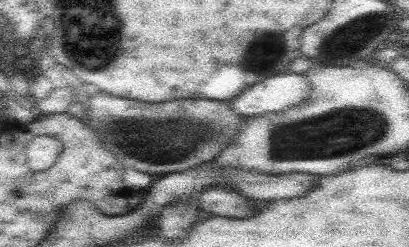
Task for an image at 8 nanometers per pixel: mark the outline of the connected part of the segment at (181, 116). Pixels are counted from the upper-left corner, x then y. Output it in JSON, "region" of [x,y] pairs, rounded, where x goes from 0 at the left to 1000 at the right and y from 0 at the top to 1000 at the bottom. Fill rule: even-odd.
{"region":[[[230,364],[213,417],[210,506],[247,555],[252,591],[279,619],[301,676],[323,672],[379,717],[435,700],[521,648],[562,587],[599,506],[599,470],[582,466],[550,405],[416,401],[391,417],[357,417],[328,401],[279,393]]]}

